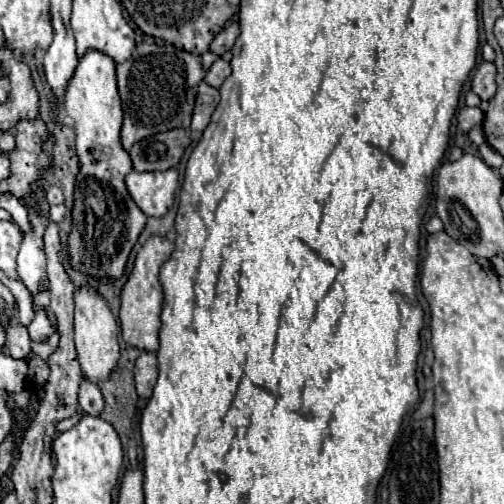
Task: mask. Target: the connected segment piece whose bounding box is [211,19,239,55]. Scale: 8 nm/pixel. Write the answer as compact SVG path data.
M233 19L221 29L221 33L215 35L211 43L211 51L215 55L223 55L225 51L229 51L231 45L235 43L235 39L237 39L237 33L239 33L239 23Z

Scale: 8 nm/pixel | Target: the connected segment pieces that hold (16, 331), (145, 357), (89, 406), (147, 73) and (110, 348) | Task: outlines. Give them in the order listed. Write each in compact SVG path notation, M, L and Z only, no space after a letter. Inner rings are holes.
M9 325L5 327L7 331L7 343L11 345L11 357L27 361L27 357L31 355L31 341L27 335L27 329L23 325Z
M141 351L141 355L135 361L135 385L137 385L137 393L143 399L151 397L153 385L157 381L157 357L151 351Z
M81 381L79 387L79 407L93 417L99 417L103 411L103 395L95 383Z
M155 41L137 45L131 59L117 65L117 87L125 113L121 131L123 147L129 151L131 145L143 137L175 127L187 129L195 107L197 85L203 81L205 73L199 55L175 49L171 43Z
M91 289L75 291L75 349L83 377L91 377L91 381L95 383L109 379L111 371L119 361L117 333L117 321L109 311L107 303L101 299L101 295Z

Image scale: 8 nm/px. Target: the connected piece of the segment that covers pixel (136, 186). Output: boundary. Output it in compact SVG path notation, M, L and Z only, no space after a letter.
M175 168L163 173L131 171L125 177L125 183L133 201L147 217L163 217L173 205L175 194L180 187Z

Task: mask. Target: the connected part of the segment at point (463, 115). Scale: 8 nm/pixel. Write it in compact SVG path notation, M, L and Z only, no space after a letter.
M463 107L457 115L457 121L459 121L459 129L463 133L469 133L471 129L483 125L483 111L479 107Z

